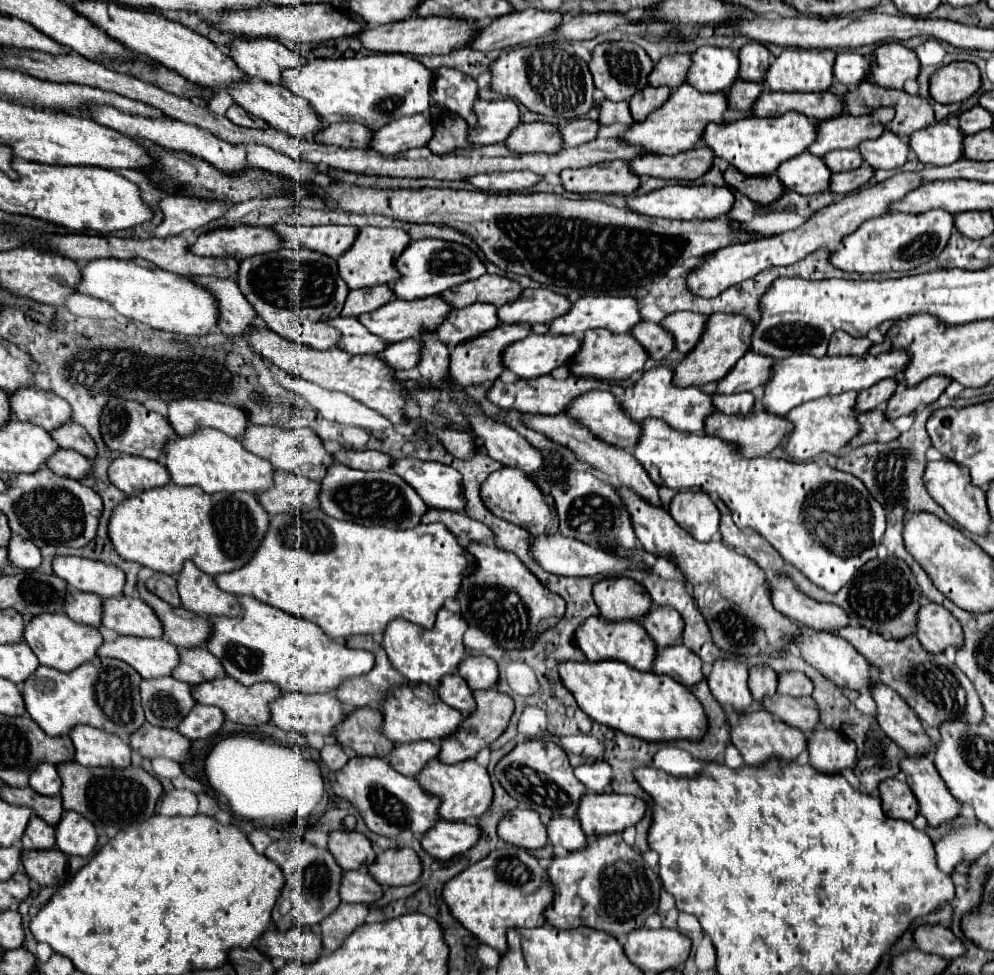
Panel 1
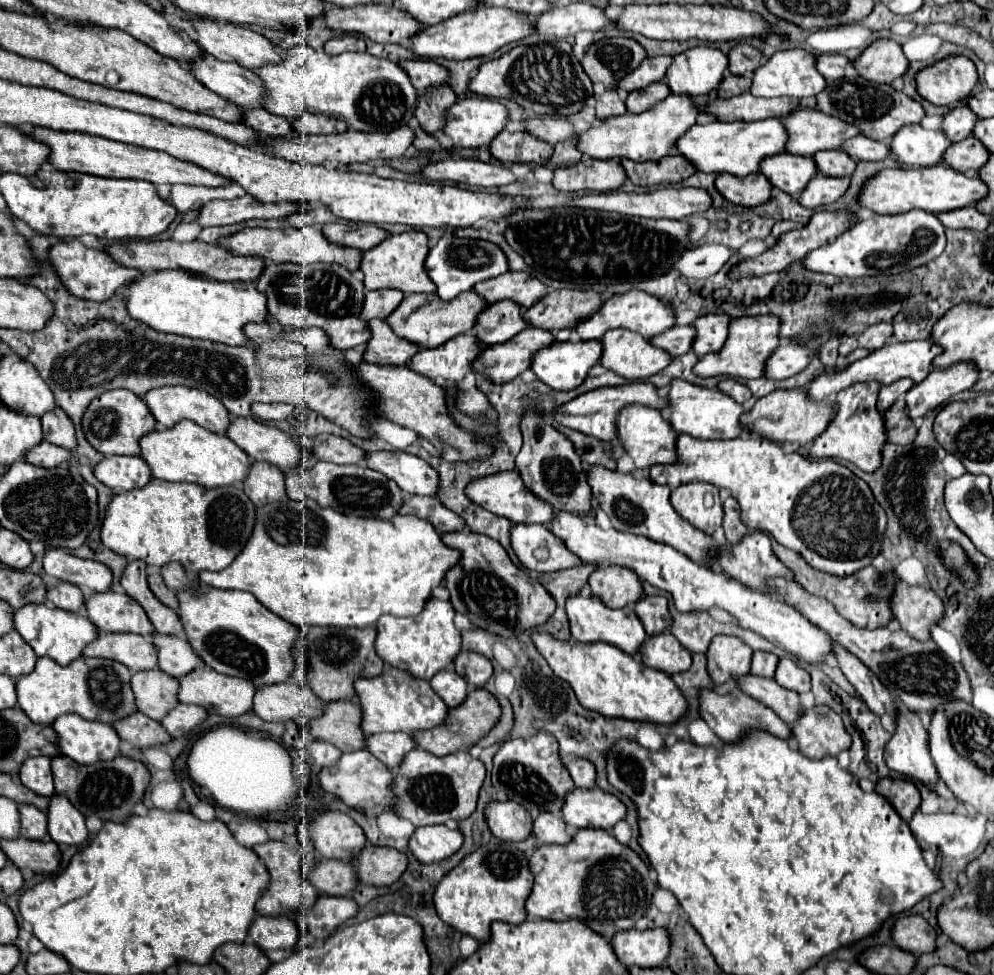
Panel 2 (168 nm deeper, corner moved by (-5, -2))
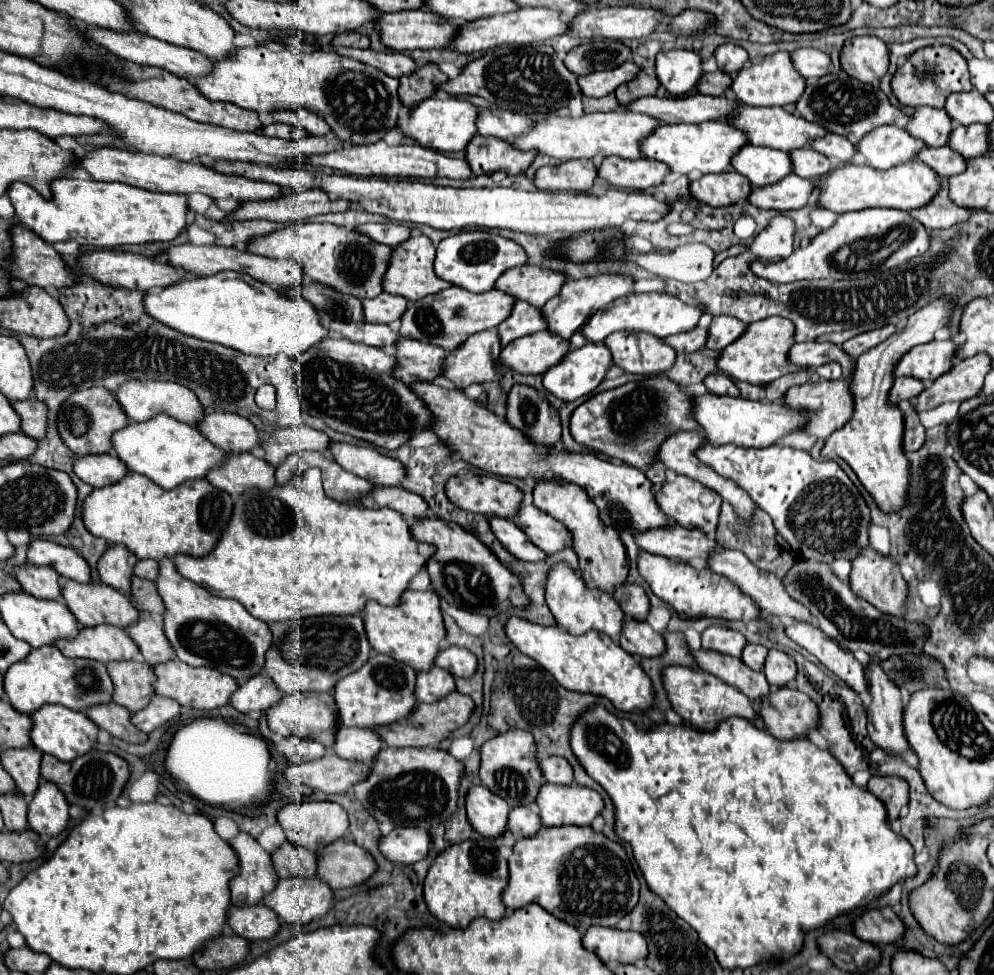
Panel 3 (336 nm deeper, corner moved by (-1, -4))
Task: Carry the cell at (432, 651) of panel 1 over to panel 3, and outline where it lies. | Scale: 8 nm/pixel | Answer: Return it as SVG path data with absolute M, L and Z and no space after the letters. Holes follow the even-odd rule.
M407 590L401 598L399 606L383 606L375 600L369 600L367 606L363 608L363 614L357 614L363 617L365 632L369 638L369 644L375 652L379 654L387 654L395 660L401 660L403 664L415 668L417 672L427 672L429 668L433 668L435 664L435 656L441 650L441 644L445 642L447 630L443 624L443 614L439 608L439 596L435 592L415 592L415 590Z

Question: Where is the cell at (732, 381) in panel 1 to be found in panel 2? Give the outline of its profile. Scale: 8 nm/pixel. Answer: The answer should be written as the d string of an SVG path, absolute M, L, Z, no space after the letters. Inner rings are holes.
M781 342L781 346L767 360L765 376L775 378L775 380L795 376L807 368L809 358L811 358L811 350L807 346L793 344L793 342Z

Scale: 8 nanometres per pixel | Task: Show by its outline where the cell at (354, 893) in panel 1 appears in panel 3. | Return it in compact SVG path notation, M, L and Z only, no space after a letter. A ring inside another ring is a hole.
M287 842L277 852L273 852L273 864L279 874L279 878L315 878L317 868L317 856L315 852L301 850L295 844Z

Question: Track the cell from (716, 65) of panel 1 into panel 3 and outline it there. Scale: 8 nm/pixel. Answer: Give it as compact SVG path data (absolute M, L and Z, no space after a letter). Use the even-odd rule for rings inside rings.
M669 50L657 54L657 78L673 96L691 94L703 76L703 62L691 50Z

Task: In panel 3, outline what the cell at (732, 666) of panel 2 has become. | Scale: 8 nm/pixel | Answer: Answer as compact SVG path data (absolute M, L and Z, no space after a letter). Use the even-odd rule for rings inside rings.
M711 626L703 632L703 650L715 650L715 652L721 652L727 656L741 658L745 644L747 644L745 636L735 630L729 630L729 628Z

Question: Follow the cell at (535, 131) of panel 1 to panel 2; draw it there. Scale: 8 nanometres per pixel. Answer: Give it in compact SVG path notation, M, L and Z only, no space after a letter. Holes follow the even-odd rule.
M503 130L489 144L489 152L501 164L545 164L553 154L553 146L523 130Z

